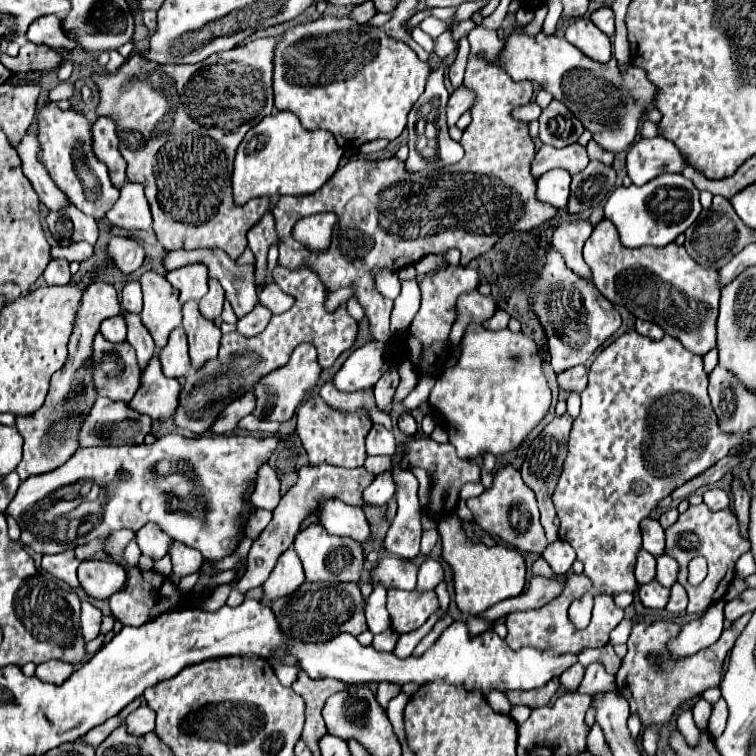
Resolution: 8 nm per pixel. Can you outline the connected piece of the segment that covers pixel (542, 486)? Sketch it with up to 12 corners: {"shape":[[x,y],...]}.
{"shape":[[556,416],[530,444],[522,480],[534,490],[548,544],[558,538],[552,494],[572,418]]}

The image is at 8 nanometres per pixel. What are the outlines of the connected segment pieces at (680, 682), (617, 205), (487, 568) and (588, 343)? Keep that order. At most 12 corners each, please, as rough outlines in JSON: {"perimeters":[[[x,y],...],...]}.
{"perimeters":[[[750,614],[712,648],[672,658],[676,622],[640,622],[622,658],[622,694],[644,728],[666,726],[720,684]],[[682,174],[618,186],[604,206],[626,248],[666,246],[700,214]],[[452,514],[440,522],[456,606],[478,616],[518,596],[526,566],[502,544],[474,544]],[[554,248],[532,308],[556,374],[586,364],[622,324]]]}

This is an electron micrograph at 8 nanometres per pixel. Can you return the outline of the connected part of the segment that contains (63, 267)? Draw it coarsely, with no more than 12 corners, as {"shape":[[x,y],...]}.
{"shape":[[52,260],[44,270],[46,284],[68,284],[68,260]]}

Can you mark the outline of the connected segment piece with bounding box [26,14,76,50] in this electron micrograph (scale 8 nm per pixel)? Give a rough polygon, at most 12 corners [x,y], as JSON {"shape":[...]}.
{"shape":[[52,14],[28,26],[26,40],[54,50],[76,46]]}

